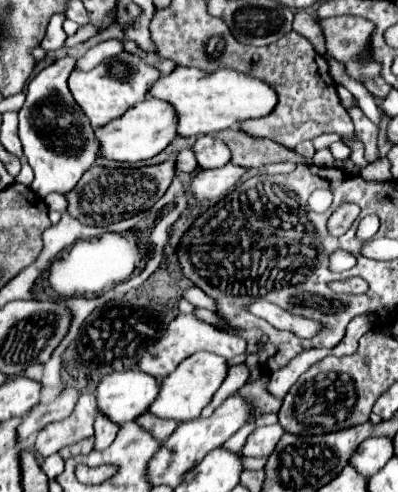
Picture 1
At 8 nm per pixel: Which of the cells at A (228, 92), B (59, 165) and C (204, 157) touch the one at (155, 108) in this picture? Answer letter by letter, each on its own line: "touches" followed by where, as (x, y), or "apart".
A: touches (173, 109)
B: touches (98, 140)
C: apart

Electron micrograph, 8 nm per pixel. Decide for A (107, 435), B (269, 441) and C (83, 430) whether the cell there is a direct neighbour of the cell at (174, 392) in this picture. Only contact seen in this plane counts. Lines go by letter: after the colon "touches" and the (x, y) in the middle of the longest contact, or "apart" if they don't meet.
A: apart
B: apart
C: apart

